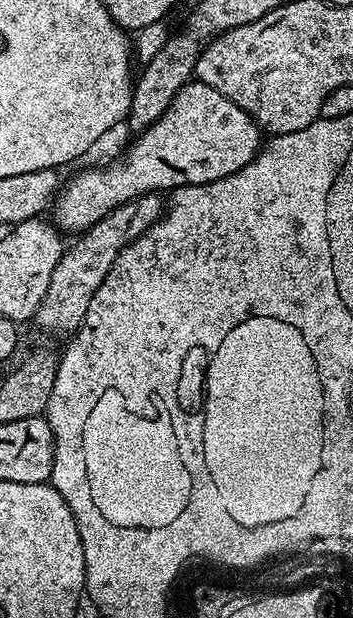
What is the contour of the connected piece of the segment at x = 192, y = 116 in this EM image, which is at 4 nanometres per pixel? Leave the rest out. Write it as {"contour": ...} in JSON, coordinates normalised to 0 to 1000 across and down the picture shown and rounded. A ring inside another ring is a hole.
{"contour":[[[541,129],[490,155],[465,184],[380,227],[329,262],[235,275],[176,296],[150,328],[150,359],[170,374],[221,380],[346,327],[402,314],[626,291],[717,261],[739,235],[739,212],[691,178],[626,155],[615,142]]]}

